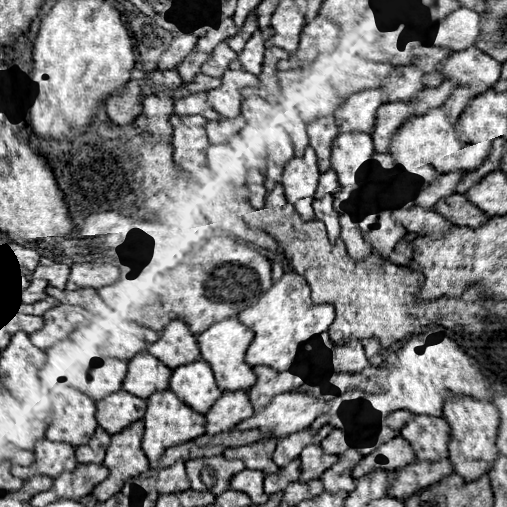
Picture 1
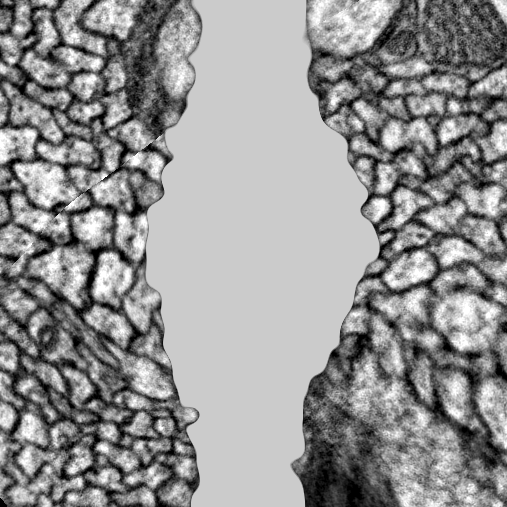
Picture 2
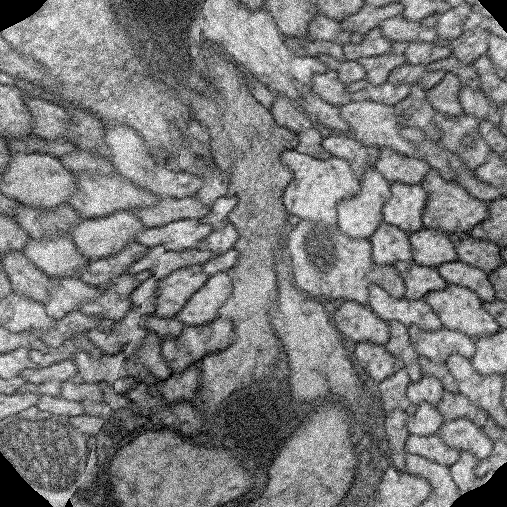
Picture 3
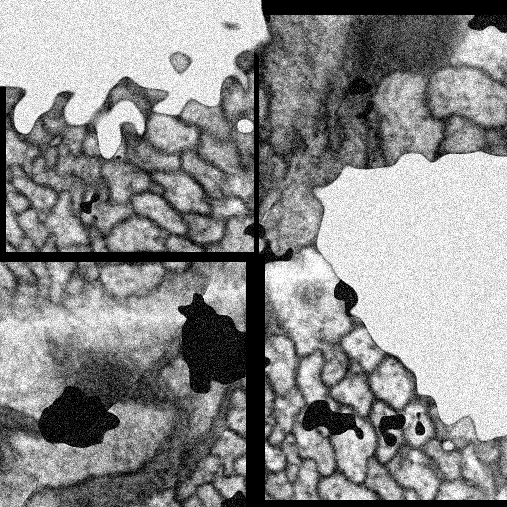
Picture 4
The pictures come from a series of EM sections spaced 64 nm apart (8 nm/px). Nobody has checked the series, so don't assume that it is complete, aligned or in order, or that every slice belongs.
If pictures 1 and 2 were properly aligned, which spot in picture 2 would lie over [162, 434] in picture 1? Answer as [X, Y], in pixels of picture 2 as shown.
[52, 270]

